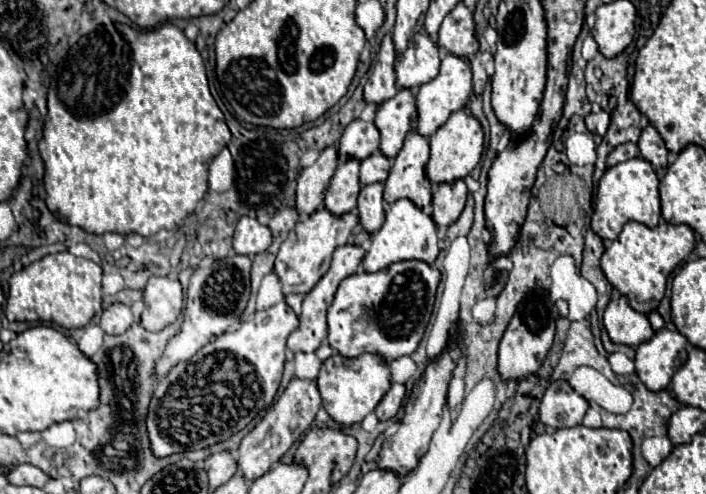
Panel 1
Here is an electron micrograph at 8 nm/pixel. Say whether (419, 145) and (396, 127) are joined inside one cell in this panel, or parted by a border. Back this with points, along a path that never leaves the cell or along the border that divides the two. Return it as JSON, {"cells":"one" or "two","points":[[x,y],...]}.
{"cells":"two","points":[[391,160],[397,157],[399,150],[401,150],[401,148],[403,147],[407,134],[411,130],[416,129]]}

